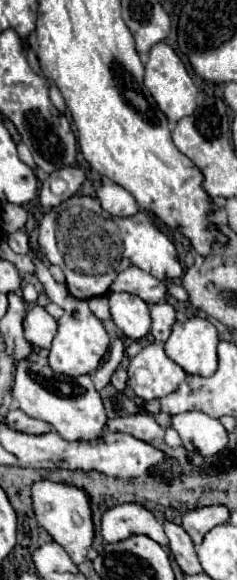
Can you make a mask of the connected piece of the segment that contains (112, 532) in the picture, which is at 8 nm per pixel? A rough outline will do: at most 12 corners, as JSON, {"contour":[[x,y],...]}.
{"contour":[[138,503],[102,515],[102,537],[120,543],[148,535],[168,545],[160,521]]}

